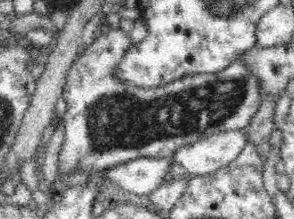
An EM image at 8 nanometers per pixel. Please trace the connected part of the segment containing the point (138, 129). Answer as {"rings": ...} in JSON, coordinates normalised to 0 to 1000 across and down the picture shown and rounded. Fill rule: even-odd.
{"rings":[[[350,100],[316,192],[245,288],[214,411],[228,511],[214,534],[221,635],[201,694],[197,785],[211,804],[252,785],[252,767],[265,767],[272,808],[289,813],[306,785],[357,781],[469,721],[582,721],[616,667],[660,658],[694,626],[769,594],[830,589],[895,470],[881,365],[813,279],[728,338],[646,333],[524,402],[486,406],[429,370],[401,370],[388,320],[449,205],[432,146],[367,123]]]}

